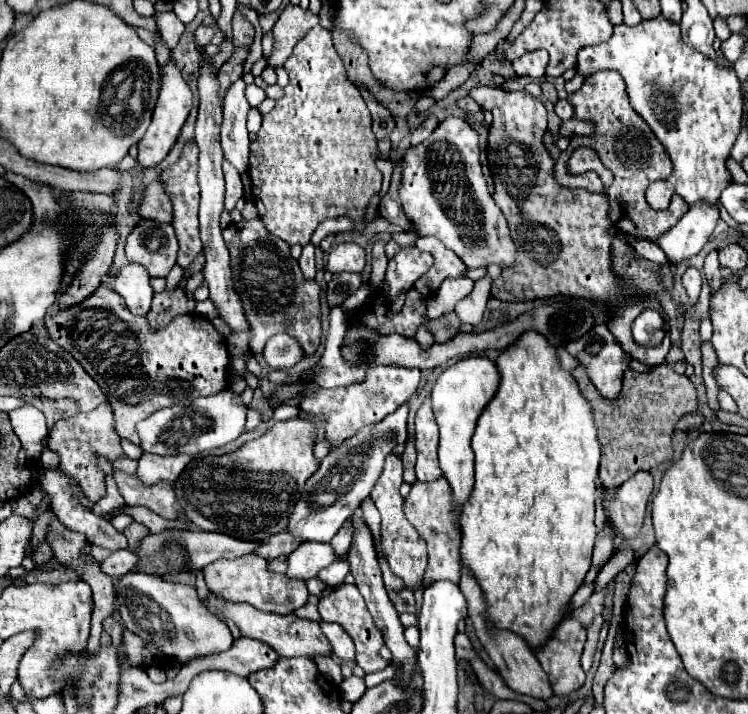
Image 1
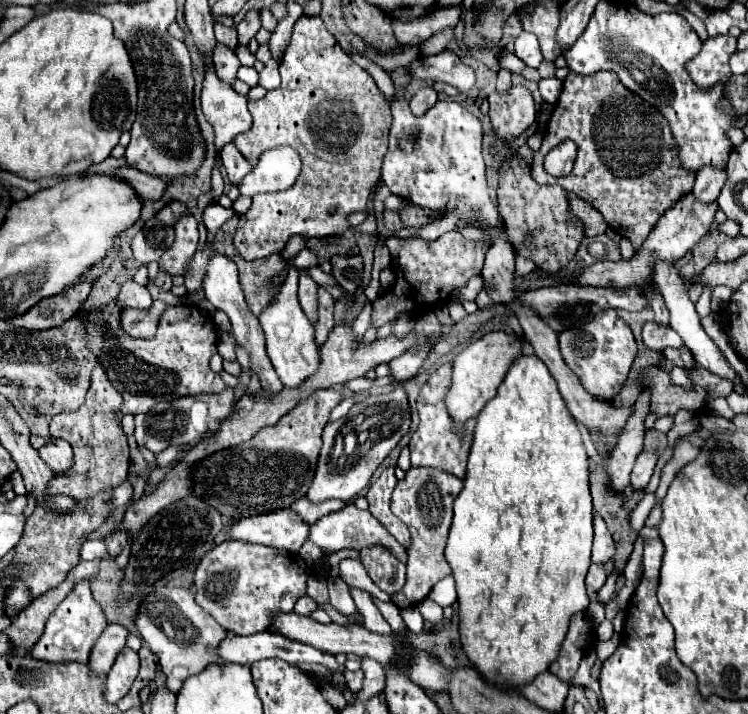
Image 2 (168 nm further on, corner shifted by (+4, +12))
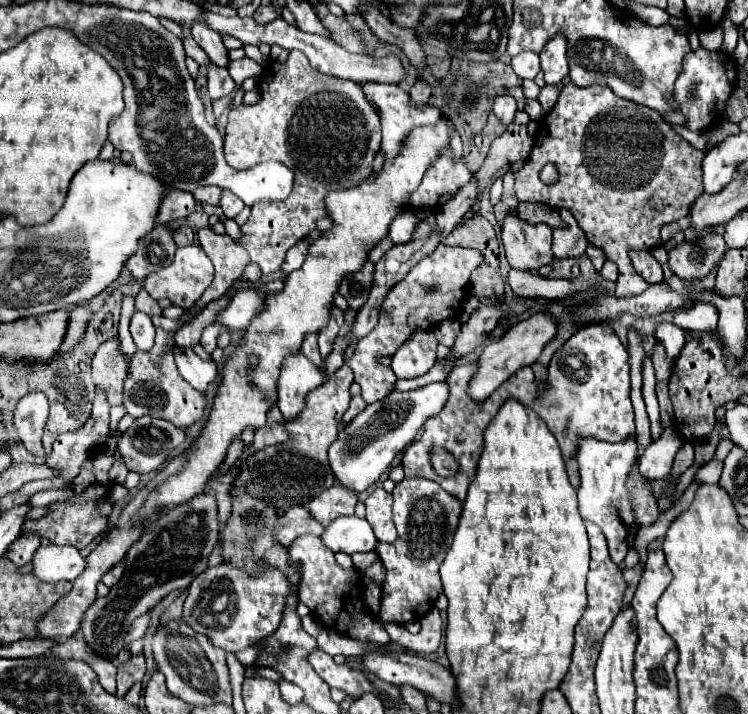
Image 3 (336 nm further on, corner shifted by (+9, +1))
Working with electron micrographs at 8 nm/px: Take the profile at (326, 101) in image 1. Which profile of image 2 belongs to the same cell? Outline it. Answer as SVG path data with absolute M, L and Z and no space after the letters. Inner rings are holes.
M300 16L294 24L292 40L280 62L280 76L282 82L276 90L268 90L262 100L252 100L248 104L252 114L252 128L244 134L238 134L232 142L252 164L256 164L264 150L290 146L302 158L302 172L294 188L276 194L258 194L252 198L244 226L240 226L234 234L234 246L246 260L256 260L280 252L296 234L302 238L344 234L344 230L350 226L346 216L354 210L366 208L370 188L380 180L380 166L388 148L388 128L392 114L386 96L374 84L372 76L356 62L352 62L352 58L324 28L324 22L318 16Z

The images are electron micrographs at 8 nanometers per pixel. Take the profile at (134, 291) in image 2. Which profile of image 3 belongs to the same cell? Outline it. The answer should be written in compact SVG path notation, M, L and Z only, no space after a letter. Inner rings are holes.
M135 311L135 313L131 315L129 331L131 331L131 335L133 335L133 341L135 341L137 349L149 351L149 349L153 347L153 341L155 341L155 327L153 327L149 315L145 315L143 311Z

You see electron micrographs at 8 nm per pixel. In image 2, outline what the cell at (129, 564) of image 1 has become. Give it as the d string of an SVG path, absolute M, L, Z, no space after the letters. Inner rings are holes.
M86 540L80 548L80 558L82 560L106 560L108 552L106 552L106 544L102 540Z

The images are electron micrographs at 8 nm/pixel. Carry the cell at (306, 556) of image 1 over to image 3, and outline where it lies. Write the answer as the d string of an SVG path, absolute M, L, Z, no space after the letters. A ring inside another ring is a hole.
M355 515L351 517L337 517L331 521L325 531L321 533L321 539L325 547L329 547L333 553L367 553L375 551L377 539L367 523L367 519L359 519Z

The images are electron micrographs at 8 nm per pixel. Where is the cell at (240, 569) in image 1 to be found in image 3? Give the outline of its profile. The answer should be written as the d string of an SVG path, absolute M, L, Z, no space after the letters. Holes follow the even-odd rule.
M225 561L193 579L183 607L183 621L207 635L213 645L237 653L277 631L289 595L293 595L293 585L277 567L263 567L257 575L249 575L245 569Z

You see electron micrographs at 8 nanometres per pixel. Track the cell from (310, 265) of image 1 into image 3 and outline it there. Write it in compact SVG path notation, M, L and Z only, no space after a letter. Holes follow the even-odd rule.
M309 333L309 335L303 339L301 351L303 351L315 365L321 365L321 355L319 355L319 347L317 347L317 333Z

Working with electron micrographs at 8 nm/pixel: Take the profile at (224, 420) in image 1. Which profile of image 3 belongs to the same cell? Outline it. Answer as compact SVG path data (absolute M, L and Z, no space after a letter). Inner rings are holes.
M145 415L135 419L135 423L123 433L123 439L119 441L119 453L123 455L129 471L149 473L149 471L157 471L169 459L169 455L175 449L179 449L179 445L183 445L185 441L187 441L185 429L173 427L173 423L167 423L165 419Z

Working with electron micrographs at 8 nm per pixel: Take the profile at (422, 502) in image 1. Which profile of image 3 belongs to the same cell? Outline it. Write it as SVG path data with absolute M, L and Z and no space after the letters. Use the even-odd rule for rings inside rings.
M411 477L395 485L393 523L397 527L399 539L391 545L379 543L375 547L377 555L381 557L387 569L387 579L381 589L381 613L379 613L381 621L387 623L421 621L435 607L437 597L443 591L439 579L439 565L443 563L451 547L459 515L461 501L445 493L445 489L441 489L441 485L437 485L431 479Z

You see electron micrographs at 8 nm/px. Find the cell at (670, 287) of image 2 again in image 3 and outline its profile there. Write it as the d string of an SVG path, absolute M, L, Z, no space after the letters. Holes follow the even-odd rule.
M631 251L631 261L635 271L647 281L647 283L661 283L663 281L663 269L657 263L657 259L647 251Z

